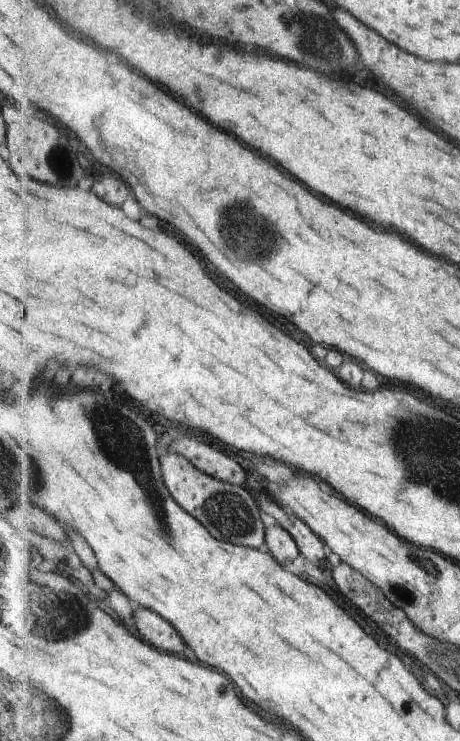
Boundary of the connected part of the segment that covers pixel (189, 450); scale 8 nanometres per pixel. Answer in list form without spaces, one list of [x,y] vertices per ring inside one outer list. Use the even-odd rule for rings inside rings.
[[[193,438],[176,439],[171,442],[171,447],[189,458],[202,472],[213,479],[241,486],[247,482],[245,470],[227,454],[215,450],[213,446],[207,446],[203,442],[195,442]]]

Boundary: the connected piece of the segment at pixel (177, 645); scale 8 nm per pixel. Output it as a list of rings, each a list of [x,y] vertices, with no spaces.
[[[135,605],[134,612],[135,624],[137,630],[141,626],[141,636],[151,642],[155,648],[167,650],[167,652],[175,652],[175,654],[189,654],[191,650],[185,646],[183,638],[179,636],[179,632],[173,628],[173,624],[165,622],[163,616],[159,616],[153,610]]]

